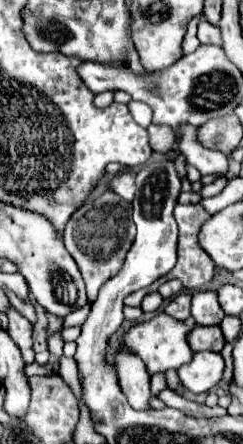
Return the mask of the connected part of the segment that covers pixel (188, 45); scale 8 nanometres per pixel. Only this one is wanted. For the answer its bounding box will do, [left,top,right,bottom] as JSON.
[183,16,199,54]

